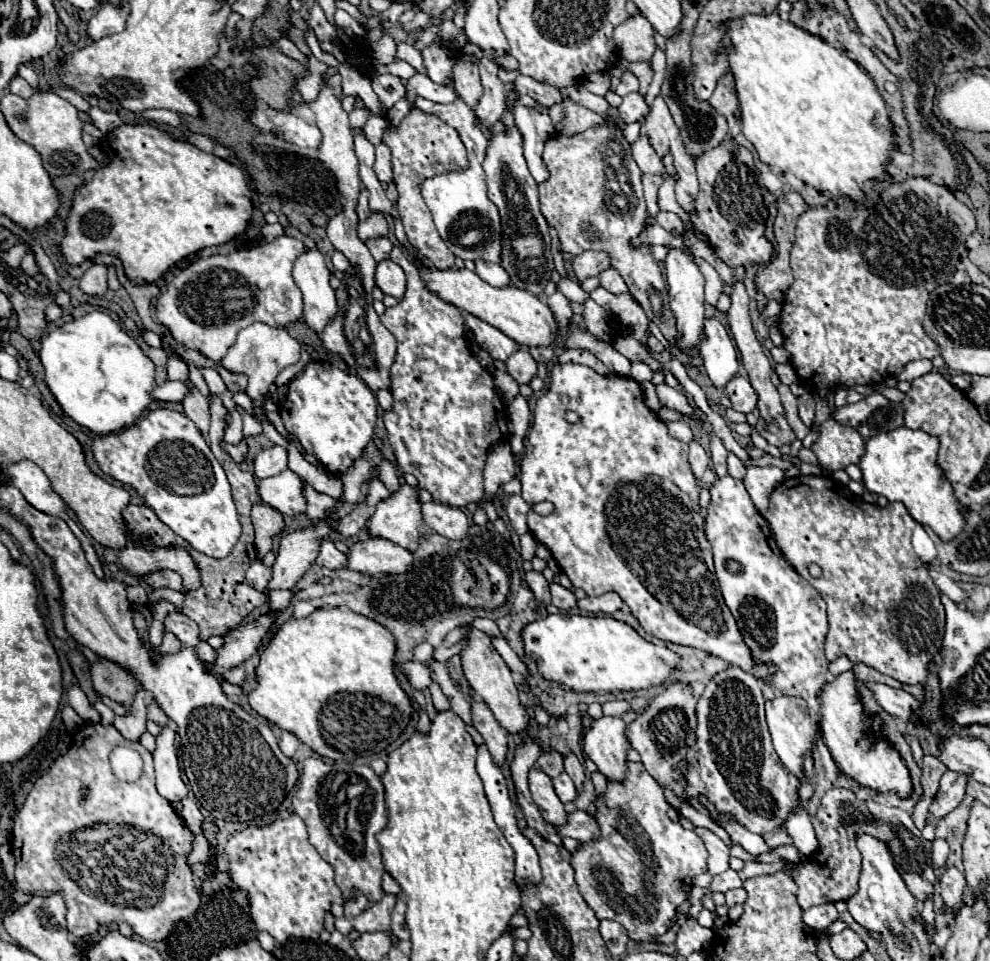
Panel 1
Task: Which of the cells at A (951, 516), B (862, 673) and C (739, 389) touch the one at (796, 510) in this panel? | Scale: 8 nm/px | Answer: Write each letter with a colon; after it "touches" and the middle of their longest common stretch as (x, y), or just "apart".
A: touches (905, 509)
B: touches (879, 671)
C: apart

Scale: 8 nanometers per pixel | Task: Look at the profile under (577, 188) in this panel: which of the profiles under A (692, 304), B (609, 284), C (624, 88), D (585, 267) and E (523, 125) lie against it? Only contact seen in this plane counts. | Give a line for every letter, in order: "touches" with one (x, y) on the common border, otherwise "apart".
A: touches (671, 310)
B: touches (621, 276)
C: apart
D: touches (597, 250)
E: touches (543, 161)

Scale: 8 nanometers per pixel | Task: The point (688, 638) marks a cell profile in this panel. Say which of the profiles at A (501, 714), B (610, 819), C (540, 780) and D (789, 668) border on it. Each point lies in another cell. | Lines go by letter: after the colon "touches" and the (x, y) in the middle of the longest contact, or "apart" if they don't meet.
A: apart
B: apart
C: apart
D: touches (729, 608)

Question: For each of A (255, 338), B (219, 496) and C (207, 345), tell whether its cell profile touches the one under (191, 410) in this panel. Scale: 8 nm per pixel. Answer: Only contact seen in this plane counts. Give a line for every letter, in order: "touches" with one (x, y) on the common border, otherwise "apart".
A: apart
B: touches (195, 425)
C: apart

